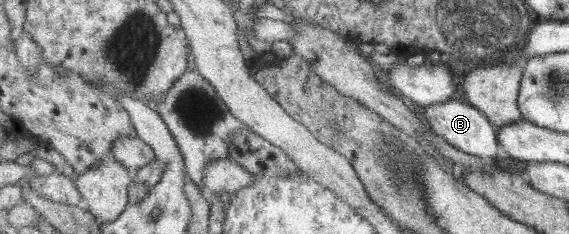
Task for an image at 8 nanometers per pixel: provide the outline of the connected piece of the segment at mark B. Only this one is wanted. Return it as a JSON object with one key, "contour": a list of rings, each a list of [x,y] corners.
{"contour":[[[450,99],[443,103],[420,108],[424,119],[432,126],[433,132],[448,144],[468,154],[482,157],[486,161],[494,160],[503,151],[498,145],[498,129],[483,112],[474,108],[470,103]]]}

